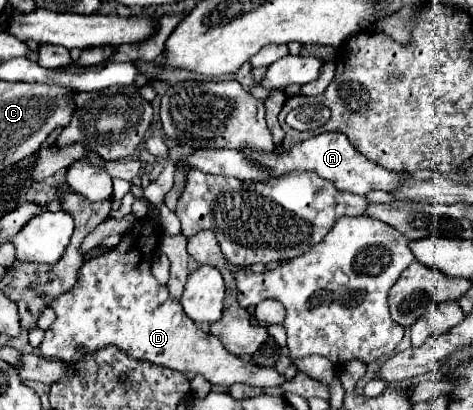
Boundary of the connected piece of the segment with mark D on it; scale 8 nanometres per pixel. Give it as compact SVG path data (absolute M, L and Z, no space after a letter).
M145 217L145 219L137 219L135 227L127 231L113 249L85 261L83 267L79 269L77 283L69 291L61 293L59 297L47 303L55 311L57 319L43 335L43 341L39 345L41 355L49 359L59 359L59 361L79 361L87 353L95 353L97 349L103 349L107 345L119 345L119 349L123 349L129 357L145 359L155 365L169 367L173 371L181 371L187 375L203 375L213 385L229 387L233 383L247 383L251 387L261 387L261 389L281 387L287 381L285 375L281 375L277 369L259 367L255 363L243 361L241 357L227 353L227 349L217 337L201 331L183 313L183 307L179 305L179 301L175 301L169 295L167 285L161 285L151 275L151 257L155 255L157 245L159 245L159 237L155 233L155 225Z

